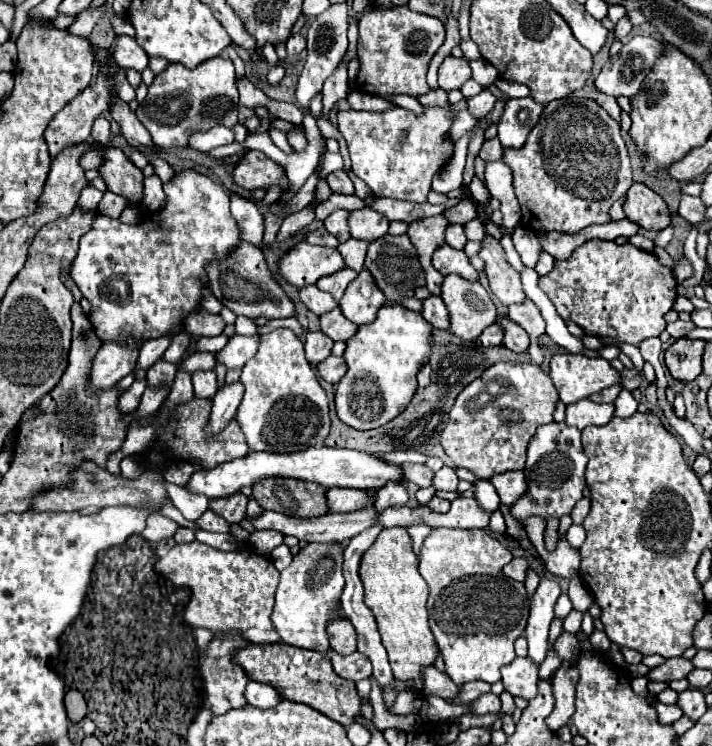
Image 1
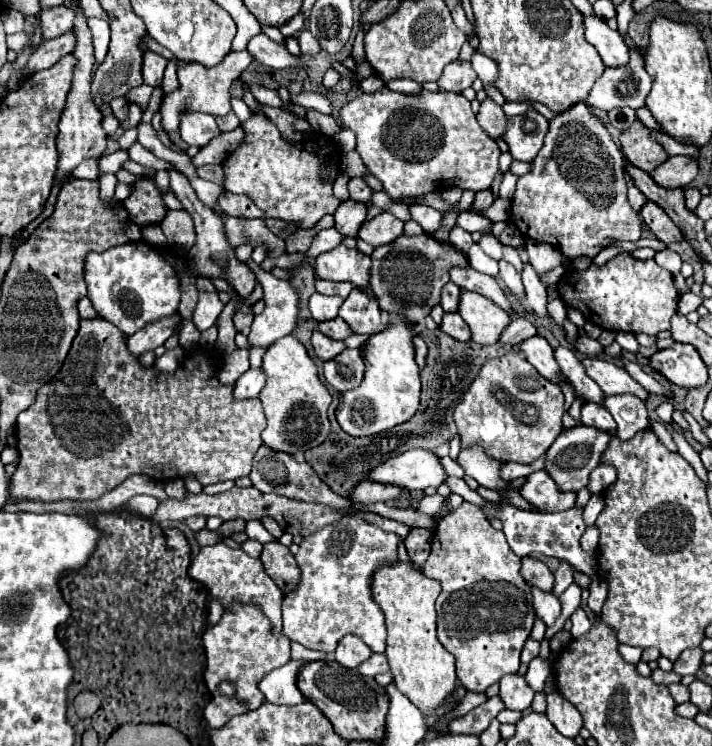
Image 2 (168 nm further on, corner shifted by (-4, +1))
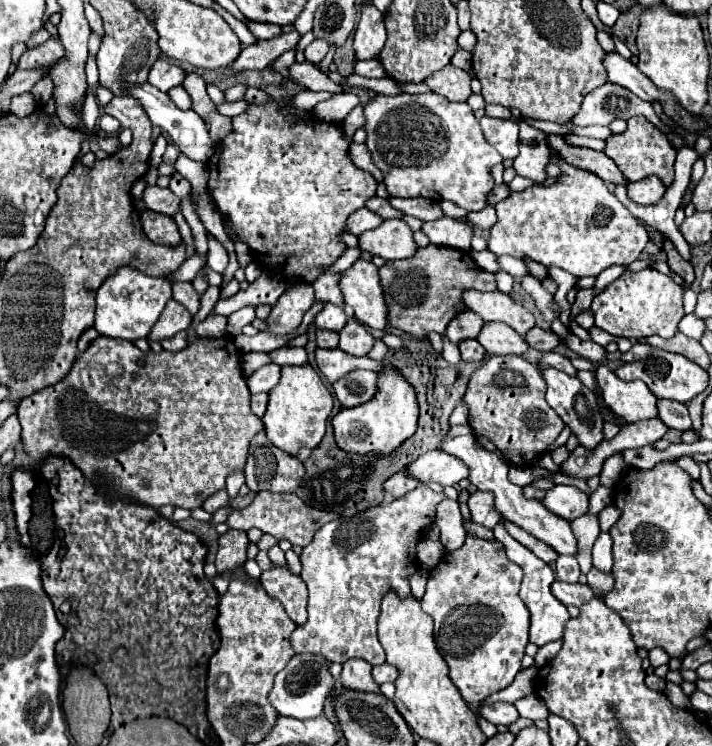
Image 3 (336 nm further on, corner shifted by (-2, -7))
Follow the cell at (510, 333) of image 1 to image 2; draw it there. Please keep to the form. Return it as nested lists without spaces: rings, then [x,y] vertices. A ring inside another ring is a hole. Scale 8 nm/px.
[[[535,335],[535,337],[529,337],[525,341],[519,343],[519,351],[523,353],[523,357],[533,363],[537,367],[539,373],[543,373],[547,379],[551,379],[553,383],[559,381],[559,365],[555,363],[555,357],[553,357],[553,349],[551,345],[547,343],[545,337],[541,335]]]

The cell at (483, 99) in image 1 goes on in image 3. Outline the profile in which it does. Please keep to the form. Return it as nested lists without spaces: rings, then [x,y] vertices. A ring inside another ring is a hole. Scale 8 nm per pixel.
[[[483,117],[483,133],[487,141],[501,153],[503,159],[515,159],[519,155],[519,127],[513,121]]]

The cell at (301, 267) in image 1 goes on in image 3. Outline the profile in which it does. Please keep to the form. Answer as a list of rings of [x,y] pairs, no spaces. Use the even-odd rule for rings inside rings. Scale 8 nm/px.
[[[359,259],[353,267],[343,271],[343,297],[345,303],[355,309],[355,319],[369,325],[371,329],[387,329],[387,303],[383,299],[383,287],[379,279],[379,269],[371,261]]]

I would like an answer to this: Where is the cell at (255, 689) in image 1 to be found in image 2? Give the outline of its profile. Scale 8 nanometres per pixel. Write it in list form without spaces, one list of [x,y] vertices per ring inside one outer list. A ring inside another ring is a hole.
[[[291,659],[287,665],[271,671],[265,675],[265,679],[259,683],[259,691],[265,695],[265,701],[273,705],[297,705],[303,703],[305,697],[297,689],[297,673],[299,673],[301,661]]]

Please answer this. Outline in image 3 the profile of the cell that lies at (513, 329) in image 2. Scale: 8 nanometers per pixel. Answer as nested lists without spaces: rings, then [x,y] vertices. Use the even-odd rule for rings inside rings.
[[[533,327],[533,329],[527,333],[525,341],[527,341],[531,347],[539,349],[539,351],[555,351],[555,349],[559,347],[559,343],[561,343],[561,337],[557,337],[553,331],[543,331],[541,327]]]

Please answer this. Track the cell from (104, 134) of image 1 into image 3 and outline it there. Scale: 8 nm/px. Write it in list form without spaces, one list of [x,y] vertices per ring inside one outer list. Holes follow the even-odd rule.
[[[101,115],[101,117],[99,117],[99,125],[101,125],[101,129],[103,129],[107,135],[113,135],[113,133],[117,133],[117,131],[121,129],[121,123],[119,123],[115,117],[111,117],[111,115]]]

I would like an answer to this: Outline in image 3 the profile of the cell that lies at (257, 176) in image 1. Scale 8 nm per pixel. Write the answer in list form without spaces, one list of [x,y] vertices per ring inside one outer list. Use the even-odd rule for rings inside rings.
[[[291,97],[249,105],[245,113],[233,117],[231,133],[217,145],[213,157],[207,161],[207,193],[223,215],[225,231],[259,255],[257,261],[265,269],[285,279],[313,283],[347,249],[341,239],[341,233],[347,231],[347,217],[365,207],[377,191],[373,175],[351,161],[351,143],[353,141],[345,135],[343,121],[323,121],[313,111],[295,109]]]

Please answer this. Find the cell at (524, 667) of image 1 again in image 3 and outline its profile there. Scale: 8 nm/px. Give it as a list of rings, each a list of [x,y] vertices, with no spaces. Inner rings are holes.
[[[483,703],[479,715],[493,725],[511,725],[519,717],[513,703]]]

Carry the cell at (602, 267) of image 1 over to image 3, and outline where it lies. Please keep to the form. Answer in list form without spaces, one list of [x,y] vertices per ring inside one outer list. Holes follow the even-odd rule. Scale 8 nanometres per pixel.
[[[643,269],[639,273],[625,271],[603,293],[599,293],[591,305],[595,313],[595,325],[615,337],[643,339],[649,335],[673,337],[677,325],[683,319],[683,285],[677,285],[669,275],[655,269]]]

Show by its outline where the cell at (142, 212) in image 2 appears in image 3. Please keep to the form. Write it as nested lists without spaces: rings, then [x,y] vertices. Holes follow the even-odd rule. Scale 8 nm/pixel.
[[[143,211],[141,213],[141,225],[145,235],[159,245],[167,245],[167,247],[177,247],[181,243],[181,235],[177,229],[177,223],[171,217],[165,217],[161,213],[155,211]]]

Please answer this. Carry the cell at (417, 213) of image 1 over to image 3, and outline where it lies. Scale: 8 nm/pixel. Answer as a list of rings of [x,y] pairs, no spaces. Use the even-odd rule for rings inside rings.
[[[441,217],[429,223],[423,223],[423,233],[431,237],[435,245],[441,247],[451,247],[459,251],[469,251],[471,249],[471,237],[473,237],[473,227],[469,223]]]

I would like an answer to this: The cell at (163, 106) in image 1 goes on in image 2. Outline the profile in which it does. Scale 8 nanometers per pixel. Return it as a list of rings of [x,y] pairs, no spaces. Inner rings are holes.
[[[231,51],[215,67],[203,67],[201,63],[181,63],[177,67],[179,87],[175,91],[163,95],[163,103],[159,109],[163,131],[167,131],[167,133],[179,131],[183,111],[201,111],[201,113],[207,113],[213,117],[225,117],[231,111],[231,85],[239,79],[239,75],[247,69],[247,65],[251,61],[253,61],[253,57],[249,57],[247,51],[239,51],[239,53]]]

